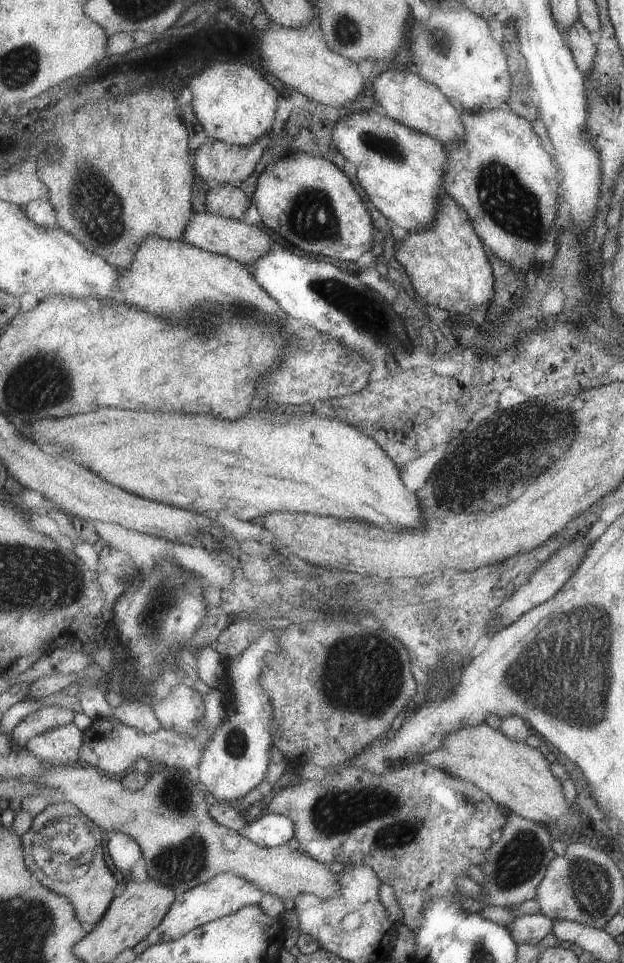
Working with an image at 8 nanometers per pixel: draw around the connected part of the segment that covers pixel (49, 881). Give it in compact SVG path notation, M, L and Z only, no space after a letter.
M67 802L47 806L47 810L35 818L31 830L23 834L29 872L45 888L69 898L75 906L77 920L93 930L101 926L101 920L109 914L111 904L117 900L117 878L105 862L103 836L105 832L101 834L97 824L85 818L85 814L75 804Z

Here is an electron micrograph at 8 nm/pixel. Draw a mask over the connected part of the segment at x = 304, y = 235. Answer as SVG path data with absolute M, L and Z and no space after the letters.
M291 154L281 158L263 174L253 202L263 224L299 250L357 264L375 248L375 218L369 204L349 174L321 156Z

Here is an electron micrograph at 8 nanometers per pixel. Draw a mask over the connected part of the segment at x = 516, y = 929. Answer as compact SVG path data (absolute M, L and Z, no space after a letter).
M543 912L535 914L535 916L519 916L511 926L509 930L513 932L517 944L519 942L527 942L527 944L535 944L539 946L551 932L553 932L553 926L557 922L549 916L543 916Z

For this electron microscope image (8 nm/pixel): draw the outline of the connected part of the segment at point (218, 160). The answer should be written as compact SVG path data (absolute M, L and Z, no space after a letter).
M265 136L263 140L259 140L257 144L253 146L231 146L227 142L217 142L217 140L211 140L203 146L199 146L199 150L193 154L193 170L195 170L195 178L197 178L197 184L203 184L203 186L215 186L215 184L231 184L231 186L241 186L245 184L251 174L255 172L257 164L261 162L261 158L265 156L267 152L267 144L269 144L269 138Z

